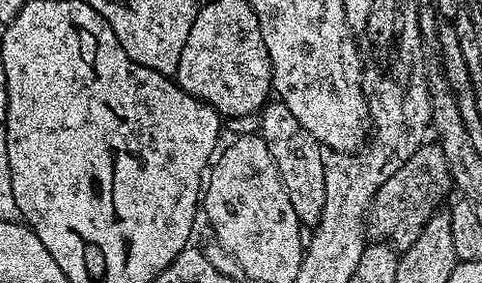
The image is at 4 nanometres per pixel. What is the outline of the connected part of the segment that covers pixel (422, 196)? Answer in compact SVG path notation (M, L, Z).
M424 143L400 167L392 177L379 187L375 199L369 204L367 233L370 238L388 243L398 251L404 251L419 239L419 231L435 211L435 198L431 181L450 181L447 159L440 144Z

